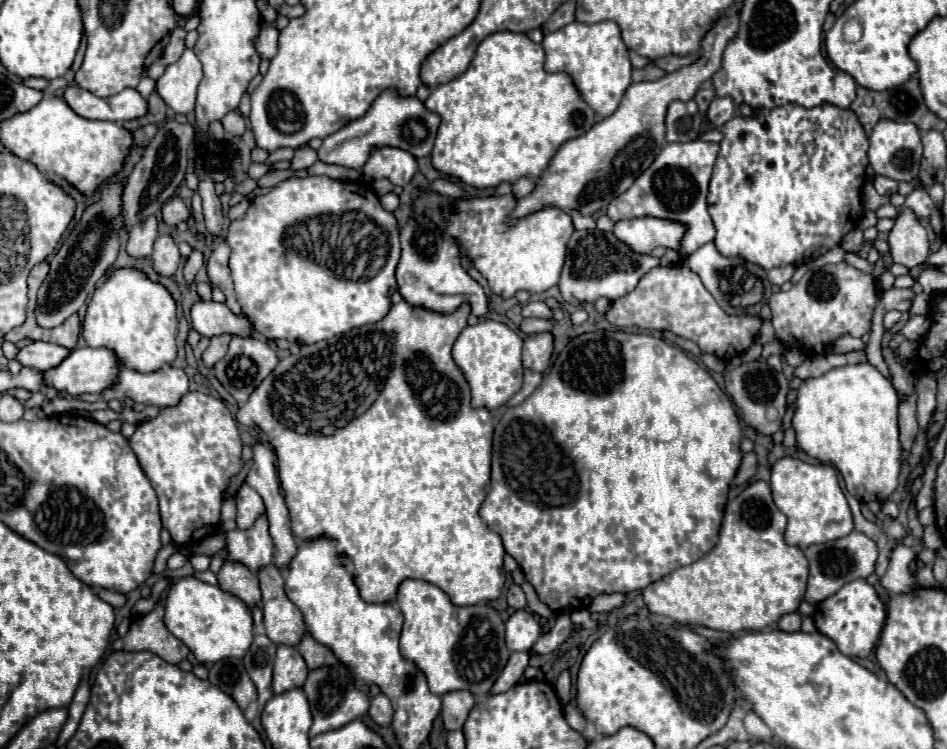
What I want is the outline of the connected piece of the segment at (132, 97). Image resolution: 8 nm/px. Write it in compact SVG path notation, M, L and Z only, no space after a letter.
M70 85L64 93L66 103L86 119L132 121L144 117L148 101L136 89L124 89L112 97L96 97L78 85Z

